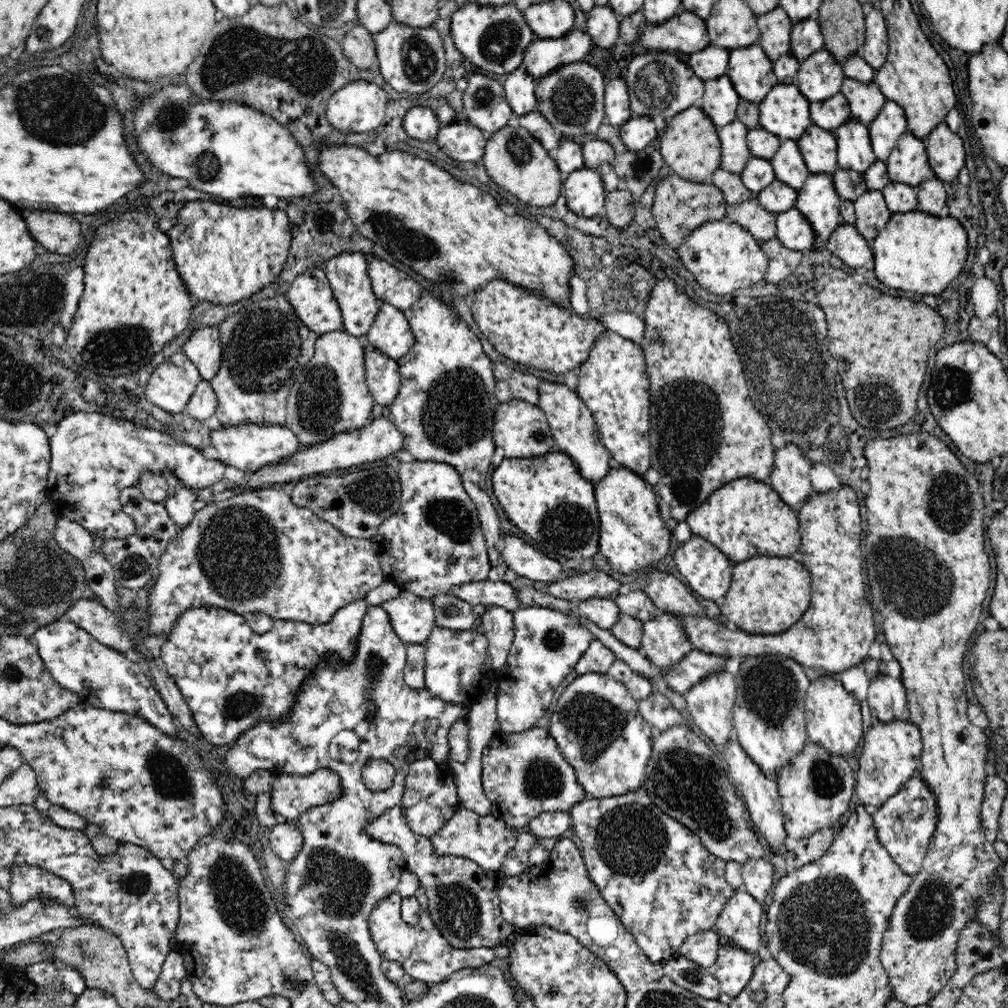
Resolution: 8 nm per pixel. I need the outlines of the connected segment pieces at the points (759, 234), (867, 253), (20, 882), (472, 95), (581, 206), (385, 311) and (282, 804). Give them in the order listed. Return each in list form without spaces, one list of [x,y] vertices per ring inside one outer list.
[[[758,199],[726,205],[726,220],[750,231],[758,242],[770,240],[776,234],[777,213],[766,211]]]
[[[840,225],[828,239],[826,248],[846,264],[848,271],[861,269],[872,260],[872,249],[854,225]]]
[[[34,865],[12,867],[11,871],[9,891],[12,910],[18,910],[34,899],[70,908],[75,904],[72,887],[66,880]]]
[[[475,73],[467,82],[462,98],[465,120],[491,134],[504,128],[512,109],[506,104],[500,81]]]
[[[586,167],[575,170],[563,179],[561,188],[562,194],[566,197],[566,205],[576,215],[584,218],[592,218],[604,213],[605,190],[598,170],[595,171]]]
[[[384,303],[363,341],[397,362],[408,354],[415,339],[405,314]]]
[[[317,769],[310,775],[276,775],[272,790],[272,809],[283,821],[298,820],[314,806],[332,804],[342,796],[342,780],[329,769]]]

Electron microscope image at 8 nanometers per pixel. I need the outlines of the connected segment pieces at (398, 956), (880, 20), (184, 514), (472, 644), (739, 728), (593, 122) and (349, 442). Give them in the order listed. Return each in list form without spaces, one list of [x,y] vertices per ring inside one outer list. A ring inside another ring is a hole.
[[[422,886],[418,887],[416,897],[422,911],[421,918],[415,926],[409,926],[402,920],[400,906],[403,898],[397,892],[382,899],[382,902],[372,910],[369,931],[377,951],[383,959],[400,963],[404,972],[414,980],[431,985],[446,982],[446,979],[450,979],[452,974],[459,970],[480,968],[496,958],[494,948],[486,948],[485,946],[471,949],[454,948],[434,924],[428,907],[427,894]]]
[[[876,6],[865,16],[865,41],[859,53],[870,66],[878,69],[886,62],[888,51],[887,22]]]
[[[168,471],[163,472],[163,477],[168,483],[167,497],[165,500],[165,507],[168,511],[168,515],[178,531],[186,528],[194,518],[196,510],[194,509],[194,500],[196,500],[196,494],[190,487],[186,487],[174,473]]]
[[[436,626],[423,643],[425,646],[424,686],[427,692],[439,696],[452,704],[463,704],[466,708],[484,696],[488,674],[492,670],[489,642],[486,635],[472,629],[454,630]]]
[[[779,654],[746,657],[739,667],[735,678],[733,738],[767,778],[776,780],[782,767],[800,754],[808,741],[805,696],[810,684],[806,669],[794,659]]]
[[[584,62],[561,65],[535,82],[536,109],[563,139],[595,134],[605,115],[605,81],[600,71]]]
[[[378,418],[372,424],[368,423],[360,430],[352,430],[352,432],[344,432],[338,434],[336,438],[324,442],[324,444],[316,444],[312,447],[302,447],[294,456],[287,458],[275,465],[263,466],[252,475],[249,486],[255,486],[256,489],[262,488],[266,484],[287,483],[300,477],[316,476],[319,472],[330,472],[341,468],[350,468],[350,466],[358,466],[366,464],[366,462],[374,462],[382,460],[388,456],[404,455],[404,435],[397,429],[397,426],[388,418]]]

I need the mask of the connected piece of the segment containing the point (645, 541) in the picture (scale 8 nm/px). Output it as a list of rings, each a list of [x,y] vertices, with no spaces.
[[[622,466],[617,469],[611,468],[608,474],[597,485],[594,485],[594,498],[600,521],[598,552],[606,557],[611,569],[620,573],[620,575],[636,577],[645,570],[653,569],[668,554],[673,526],[670,521],[663,520],[660,517],[658,494],[652,485],[644,481],[642,476]]]

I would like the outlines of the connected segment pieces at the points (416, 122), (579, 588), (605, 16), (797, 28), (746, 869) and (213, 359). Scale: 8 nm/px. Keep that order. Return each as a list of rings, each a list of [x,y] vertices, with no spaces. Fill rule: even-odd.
[[[413,105],[404,115],[402,127],[404,127],[408,137],[414,140],[433,142],[441,124],[432,109]]]
[[[587,571],[581,576],[566,577],[548,584],[546,593],[578,603],[591,598],[608,598],[617,592],[620,583],[602,571]]]
[[[607,4],[595,6],[587,16],[587,33],[594,46],[612,53],[618,42],[620,22]]]
[[[815,17],[804,19],[792,26],[790,54],[798,62],[823,49],[824,39]]]
[[[750,859],[742,865],[742,889],[763,903],[774,886],[774,873],[774,866],[768,860]]]
[[[200,328],[183,344],[182,352],[197,367],[201,378],[212,380],[222,363],[219,328]]]

